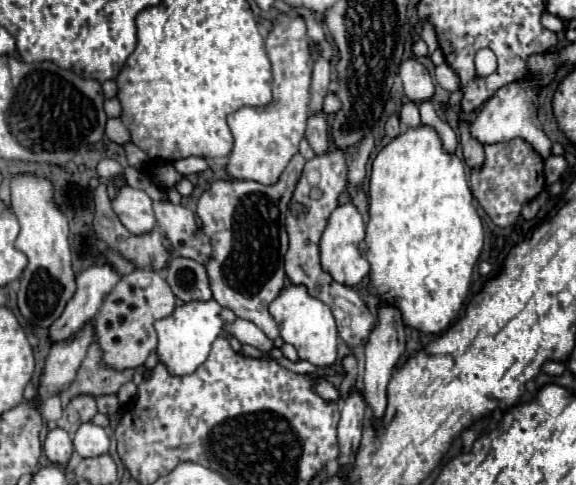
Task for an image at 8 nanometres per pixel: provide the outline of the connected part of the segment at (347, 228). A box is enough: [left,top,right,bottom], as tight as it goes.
[321,202,369,286]

